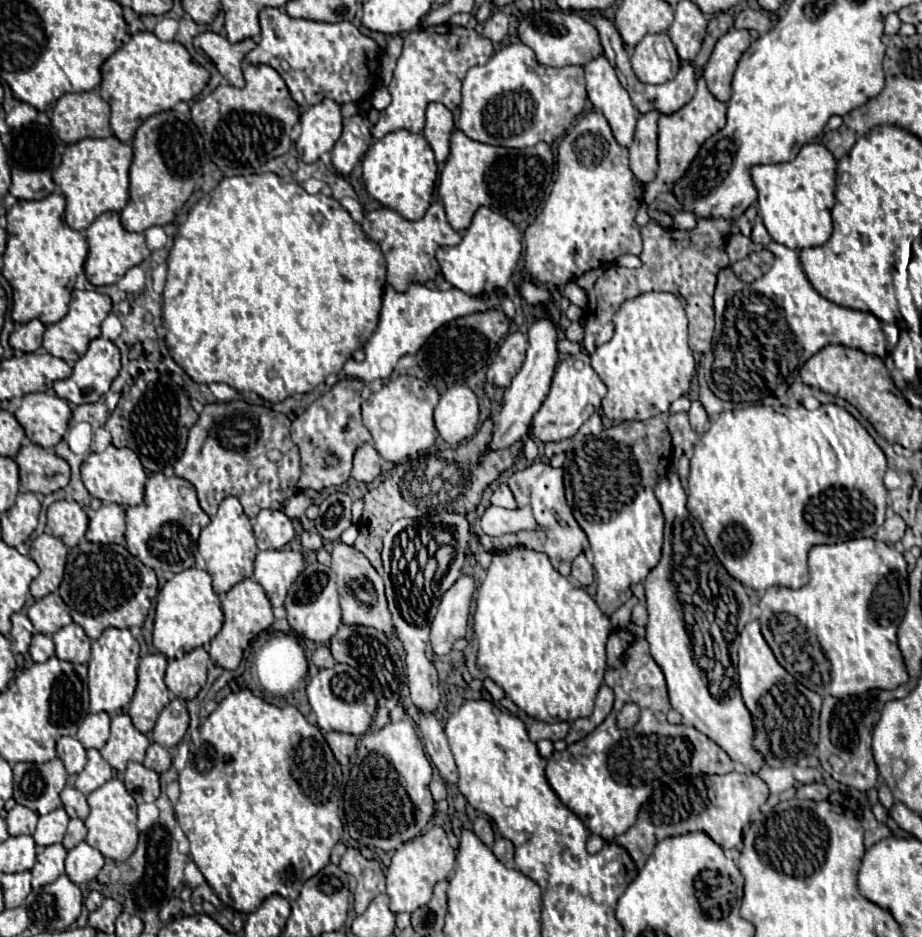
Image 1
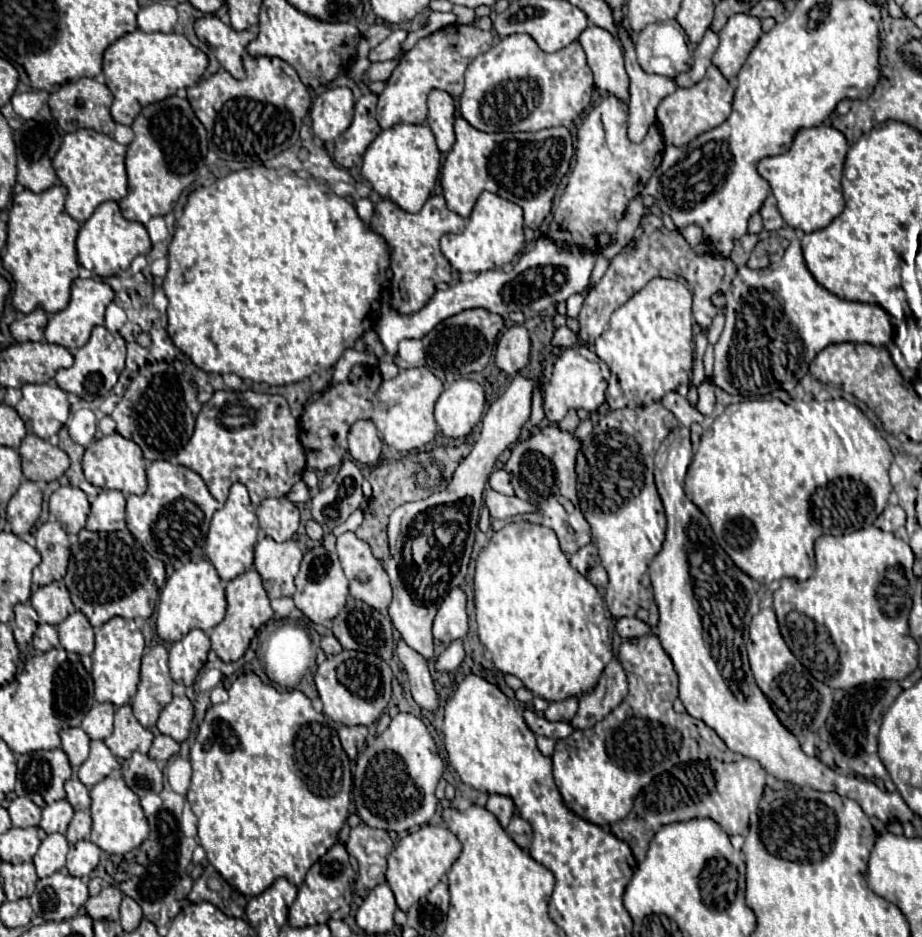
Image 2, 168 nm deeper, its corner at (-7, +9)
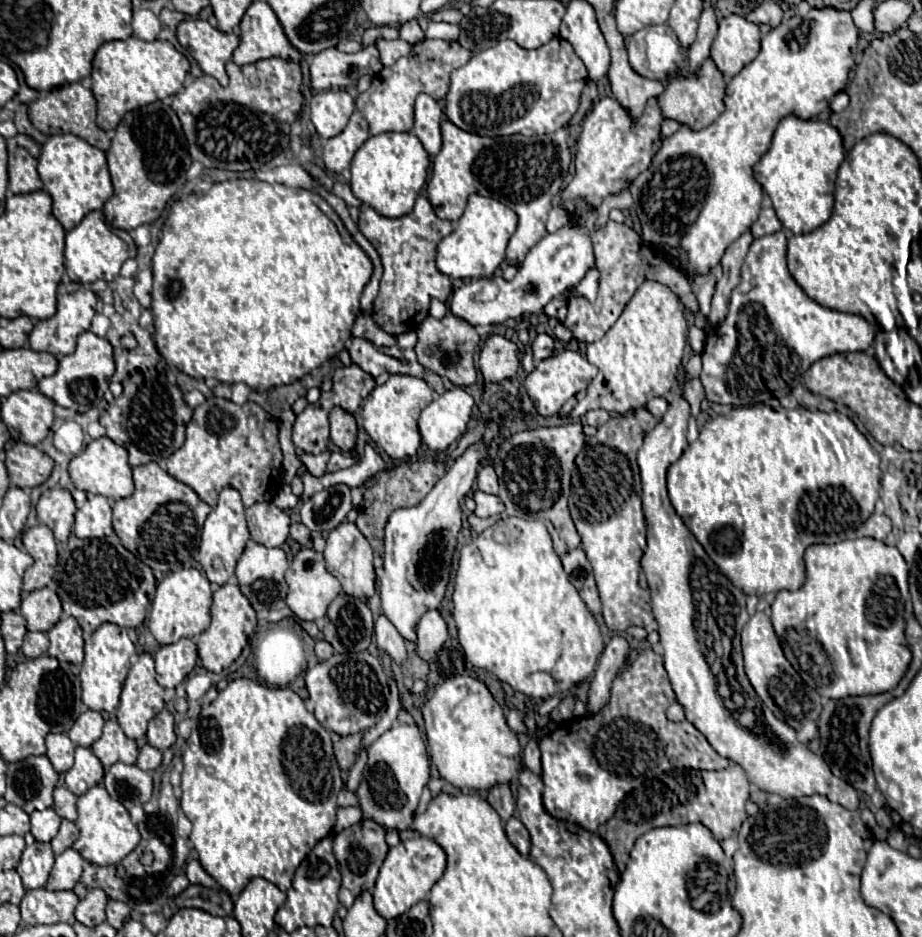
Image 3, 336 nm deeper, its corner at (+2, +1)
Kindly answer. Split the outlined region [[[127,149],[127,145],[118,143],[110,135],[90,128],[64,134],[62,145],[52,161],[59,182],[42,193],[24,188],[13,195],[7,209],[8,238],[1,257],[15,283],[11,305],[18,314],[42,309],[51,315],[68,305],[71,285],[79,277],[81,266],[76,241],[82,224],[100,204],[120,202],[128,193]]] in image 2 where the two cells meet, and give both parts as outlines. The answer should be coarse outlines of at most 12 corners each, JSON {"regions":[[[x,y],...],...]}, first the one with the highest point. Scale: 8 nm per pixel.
{"regions":[[[83,128],[52,165],[81,224],[128,193],[127,145]],[[67,190],[13,195],[1,257],[20,315],[58,313],[79,277]]]}

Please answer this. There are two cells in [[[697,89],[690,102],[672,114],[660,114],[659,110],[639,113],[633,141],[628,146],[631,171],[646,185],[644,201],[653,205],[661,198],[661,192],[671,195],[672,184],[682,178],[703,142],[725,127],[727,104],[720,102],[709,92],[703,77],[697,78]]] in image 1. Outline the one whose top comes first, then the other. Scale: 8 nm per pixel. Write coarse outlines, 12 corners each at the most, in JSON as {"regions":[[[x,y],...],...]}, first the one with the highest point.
{"regions":[[[703,77],[690,102],[658,118],[658,172],[644,201],[671,195],[727,104]],[[659,110],[639,113],[628,146],[643,185],[658,172]]]}

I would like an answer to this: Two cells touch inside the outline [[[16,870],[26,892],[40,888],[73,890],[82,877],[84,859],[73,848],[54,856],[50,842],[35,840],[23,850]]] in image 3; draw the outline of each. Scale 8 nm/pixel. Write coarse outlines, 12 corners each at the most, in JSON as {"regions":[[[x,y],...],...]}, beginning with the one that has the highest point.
{"regions":[[[50,842],[26,846],[16,867],[26,892],[44,888],[53,865]],[[73,848],[54,856],[44,888],[73,890],[84,859]]]}

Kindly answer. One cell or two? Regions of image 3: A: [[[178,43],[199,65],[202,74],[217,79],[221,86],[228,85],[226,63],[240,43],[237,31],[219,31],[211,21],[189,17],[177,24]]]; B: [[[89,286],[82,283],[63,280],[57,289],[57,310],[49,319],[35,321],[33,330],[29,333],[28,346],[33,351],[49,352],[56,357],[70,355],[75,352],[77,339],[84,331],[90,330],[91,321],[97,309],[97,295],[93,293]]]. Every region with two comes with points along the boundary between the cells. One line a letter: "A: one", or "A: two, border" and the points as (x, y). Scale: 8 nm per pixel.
A: one
B: one

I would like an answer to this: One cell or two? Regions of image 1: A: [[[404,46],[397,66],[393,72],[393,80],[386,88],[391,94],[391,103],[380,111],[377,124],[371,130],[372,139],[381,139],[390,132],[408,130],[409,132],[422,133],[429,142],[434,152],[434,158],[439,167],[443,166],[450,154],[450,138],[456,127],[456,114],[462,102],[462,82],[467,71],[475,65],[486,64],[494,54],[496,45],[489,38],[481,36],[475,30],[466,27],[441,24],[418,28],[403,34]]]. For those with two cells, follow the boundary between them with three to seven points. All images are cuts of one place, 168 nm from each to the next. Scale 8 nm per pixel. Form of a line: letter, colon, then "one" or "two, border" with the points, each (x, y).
A: two, border (455, 112), (449, 110), (439, 101), (431, 101), (424, 111), (425, 118), (422, 132)

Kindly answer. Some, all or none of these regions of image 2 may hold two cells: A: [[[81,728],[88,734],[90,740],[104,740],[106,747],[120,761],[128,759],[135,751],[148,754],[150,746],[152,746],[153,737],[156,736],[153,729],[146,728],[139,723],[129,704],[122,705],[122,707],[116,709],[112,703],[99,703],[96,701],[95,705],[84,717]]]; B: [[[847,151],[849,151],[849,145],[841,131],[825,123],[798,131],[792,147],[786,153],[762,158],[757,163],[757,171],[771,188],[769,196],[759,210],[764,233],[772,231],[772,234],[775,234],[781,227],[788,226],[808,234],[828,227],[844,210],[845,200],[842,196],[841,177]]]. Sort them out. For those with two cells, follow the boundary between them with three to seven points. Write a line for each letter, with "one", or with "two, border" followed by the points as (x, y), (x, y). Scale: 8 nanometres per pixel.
A: two, border (116, 709), (113, 715), (111, 733), (102, 739)
B: two, border (770, 192), (775, 199), (777, 210), (785, 225)

